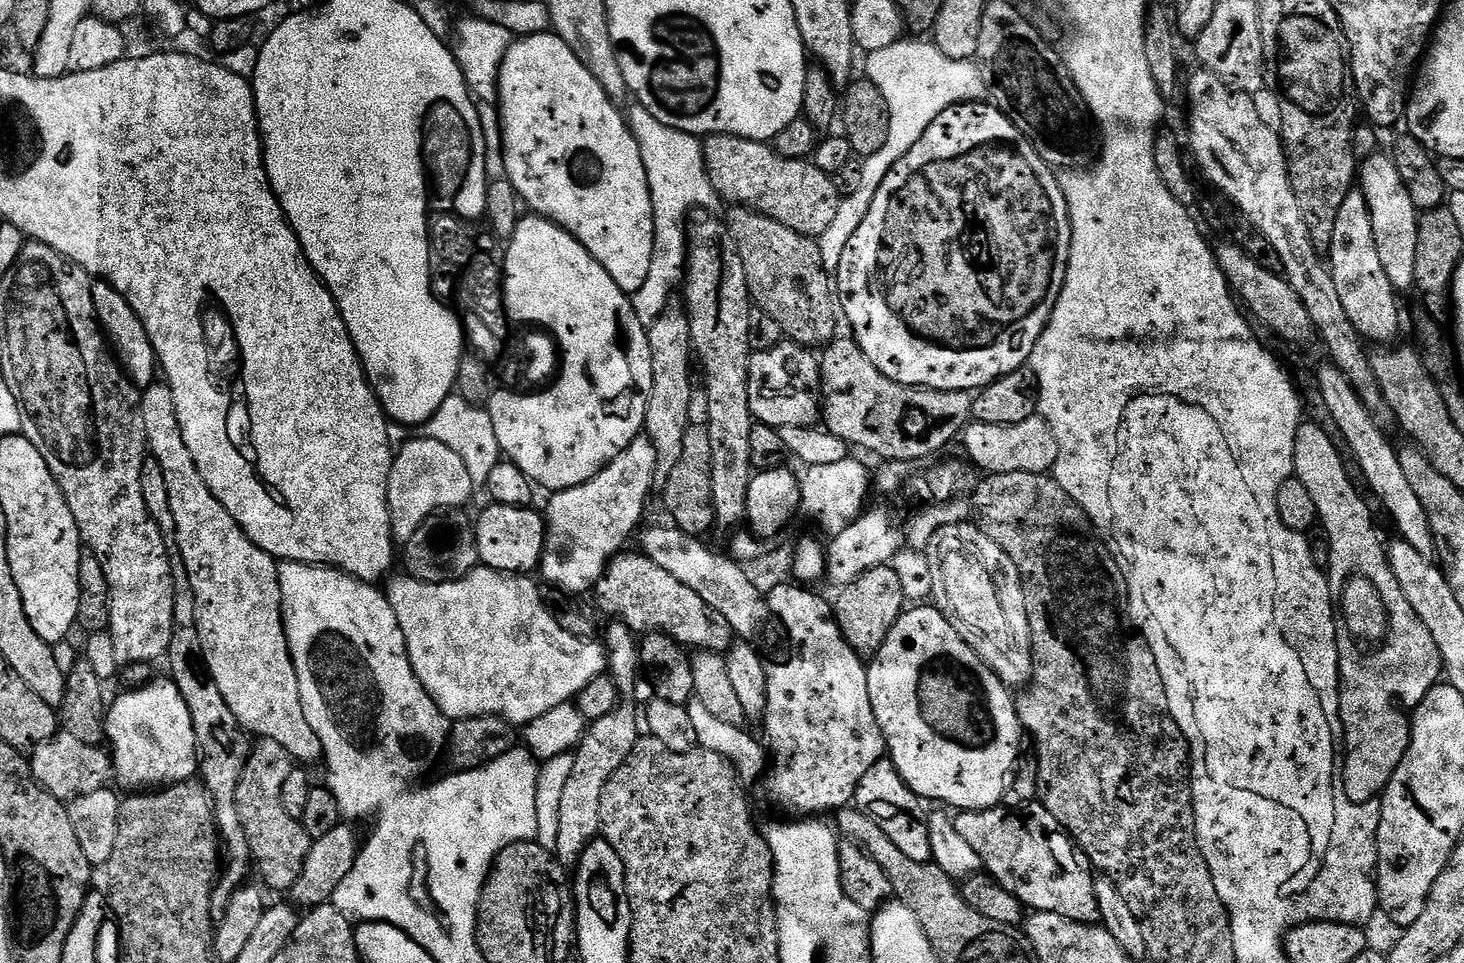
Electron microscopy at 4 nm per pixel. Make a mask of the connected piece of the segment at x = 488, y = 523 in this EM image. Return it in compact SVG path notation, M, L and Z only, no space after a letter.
M489 503L488 509L479 517L475 517L476 537L478 538L478 554L480 564L485 568L493 568L496 572L505 574L532 574L539 569L540 559L544 553L544 534L546 520L543 515L536 513L535 507L515 508L514 506L502 506Z

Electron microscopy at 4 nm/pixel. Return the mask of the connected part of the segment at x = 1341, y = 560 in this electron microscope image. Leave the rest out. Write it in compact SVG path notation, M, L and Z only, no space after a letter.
M1311 422L1301 423L1296 441L1294 442L1294 473L1295 479L1310 490L1314 497L1314 506L1318 506L1319 527L1324 527L1328 535L1328 564L1326 575L1328 583L1332 585L1333 593L1340 593L1344 584L1344 576L1348 572L1364 572L1364 576L1372 576L1376 580L1378 591L1382 593L1385 608L1389 609L1384 648L1376 660L1360 660L1360 652L1348 644L1348 660L1340 660L1340 715L1346 721L1346 744L1352 747L1346 760L1346 787L1348 797L1357 802L1372 802L1388 787L1390 778L1394 778L1394 770L1403 762L1406 750L1412 741L1412 715L1417 706L1430 694L1430 690L1441 683L1442 661L1440 651L1430 638L1430 630L1414 614L1414 610L1404 599L1404 592L1400 588L1400 580L1388 561L1388 550L1385 541L1380 541L1376 533L1373 512L1368 509L1368 500L1361 496L1360 491L1350 482L1346 474L1346 466L1334 450L1334 442L1330 442L1330 434L1322 430L1322 426Z

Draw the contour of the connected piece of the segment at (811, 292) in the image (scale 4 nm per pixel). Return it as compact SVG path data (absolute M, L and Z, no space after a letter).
M732 206L727 209L726 223L736 240L738 250L742 254L742 262L746 266L748 289L752 295L752 303L763 315L774 318L781 324L785 337L789 341L805 346L827 346L837 339L836 312L838 316L838 300L834 295L834 280L830 270L824 265L820 253L820 245L813 237L803 236L790 226L782 226L782 222L774 222L774 218L763 216L753 208Z

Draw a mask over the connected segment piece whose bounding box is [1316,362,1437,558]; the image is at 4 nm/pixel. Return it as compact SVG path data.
M1325 362L1316 368L1316 377L1322 386L1322 395L1326 397L1326 407L1330 409L1330 414L1334 417L1334 422L1338 422L1338 430L1346 437L1346 442L1350 442L1354 455L1358 458L1358 466L1362 466L1362 474L1366 474L1366 482L1370 482L1372 496L1382 502L1386 516L1396 523L1399 539L1410 542L1418 554L1429 558L1437 555L1436 540L1430 530L1430 522L1426 518L1426 510L1422 510L1422 502L1414 495L1414 489L1410 487L1406 473L1402 470L1399 451L1387 440L1385 429L1379 428L1366 406L1358 398L1358 394L1352 388L1352 383L1338 370L1336 365Z

